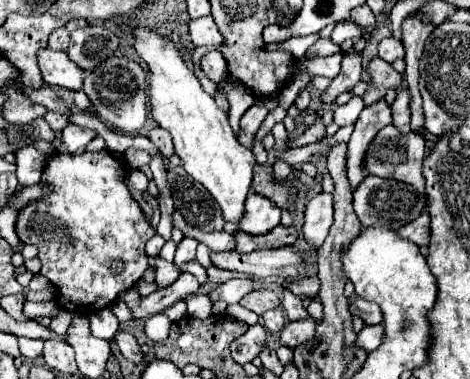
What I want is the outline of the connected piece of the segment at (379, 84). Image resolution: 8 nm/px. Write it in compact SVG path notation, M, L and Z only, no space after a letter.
M372 59L368 63L368 73L370 73L370 87L366 91L366 95L362 97L366 105L374 105L376 101L384 99L386 89L400 89L402 87L402 73L398 73L390 63L380 61L380 59Z

